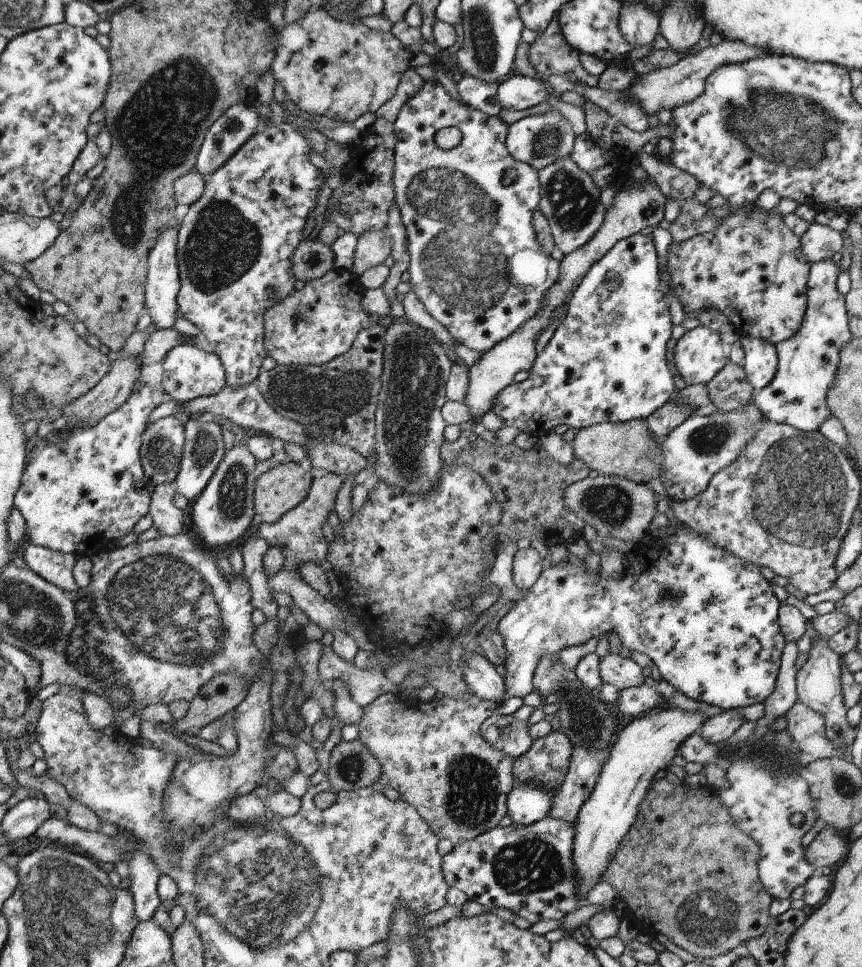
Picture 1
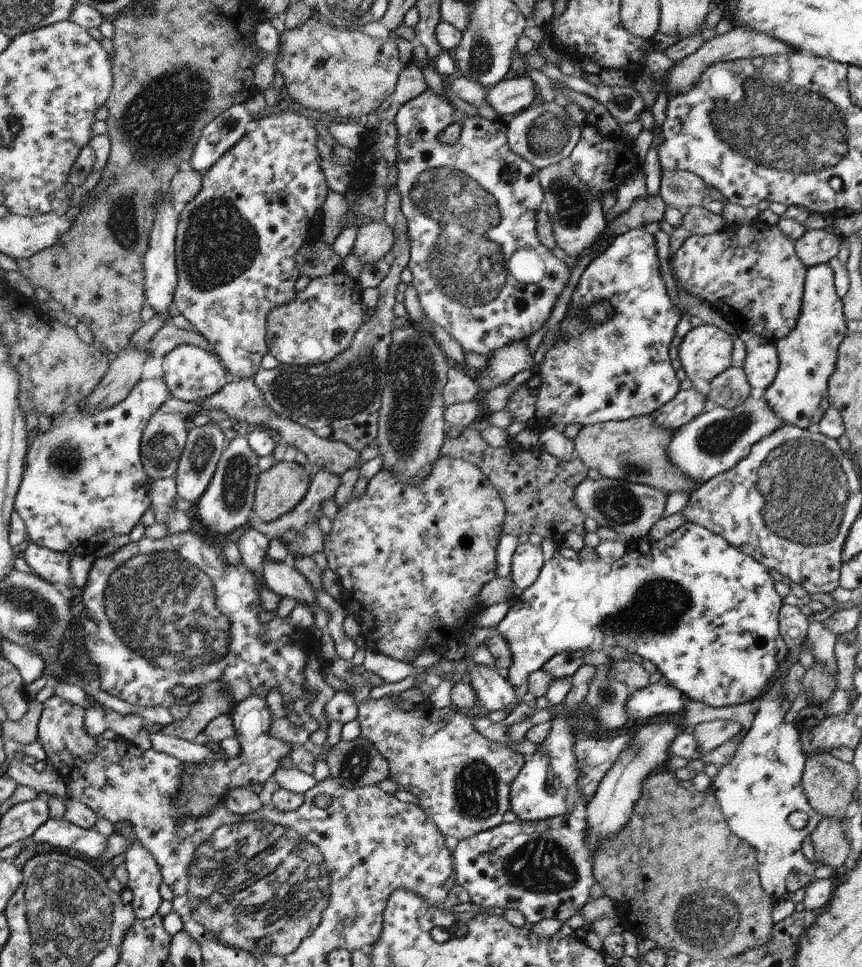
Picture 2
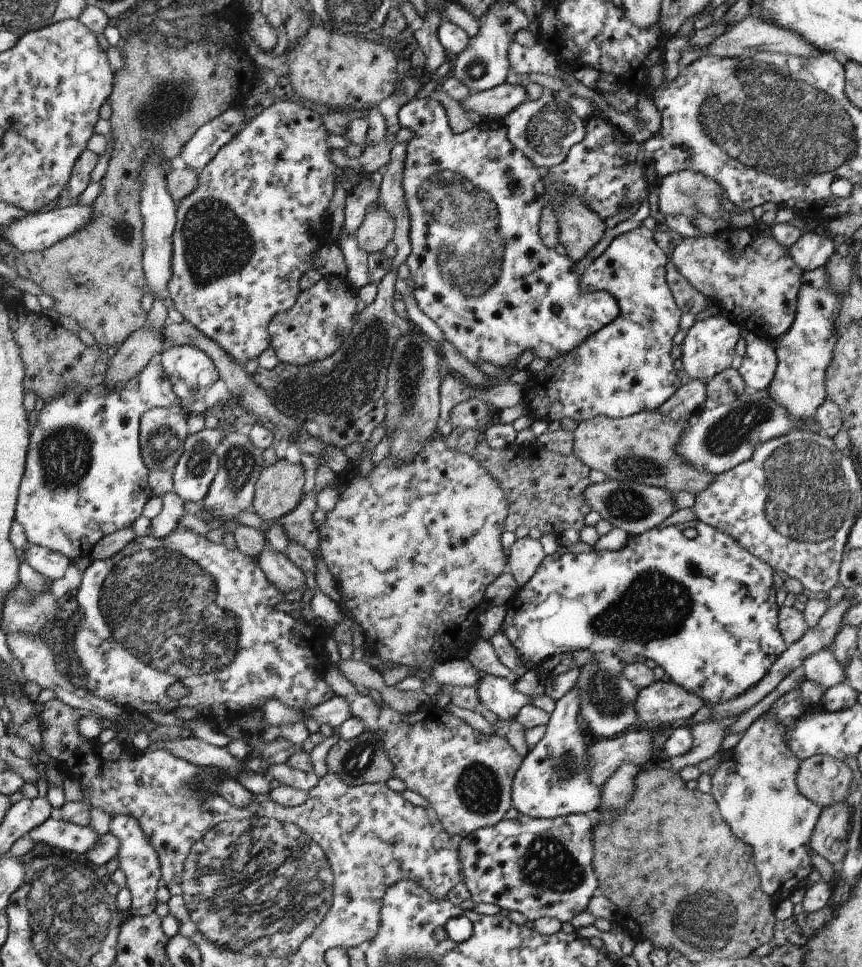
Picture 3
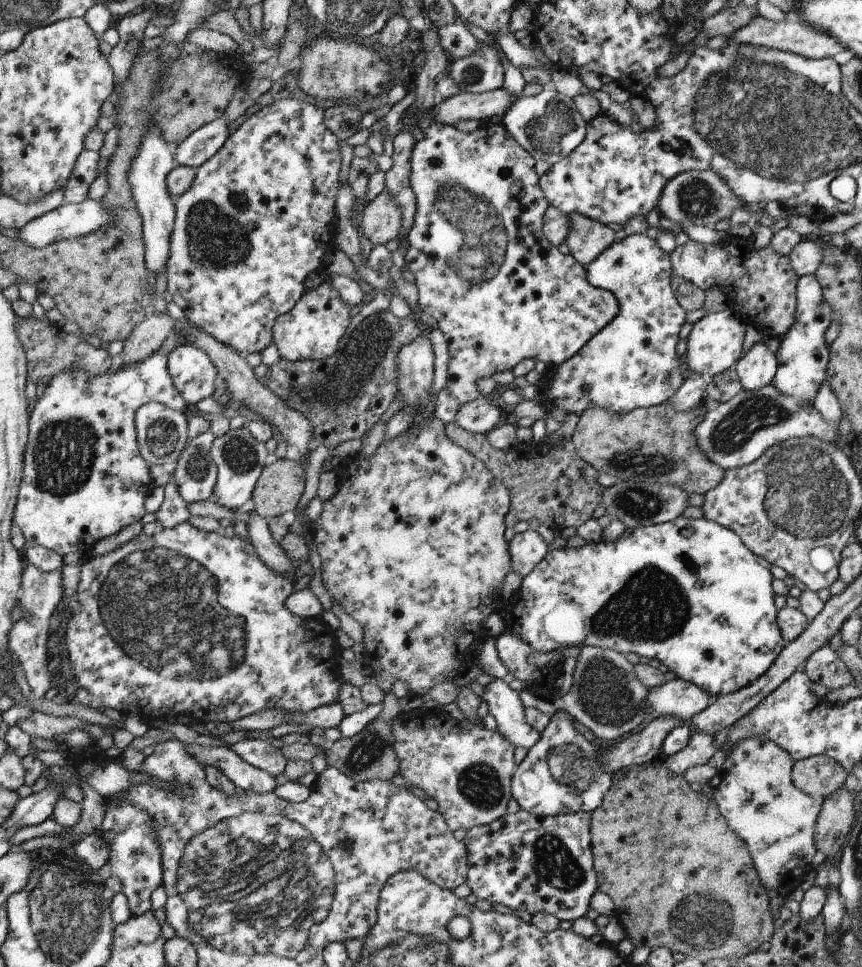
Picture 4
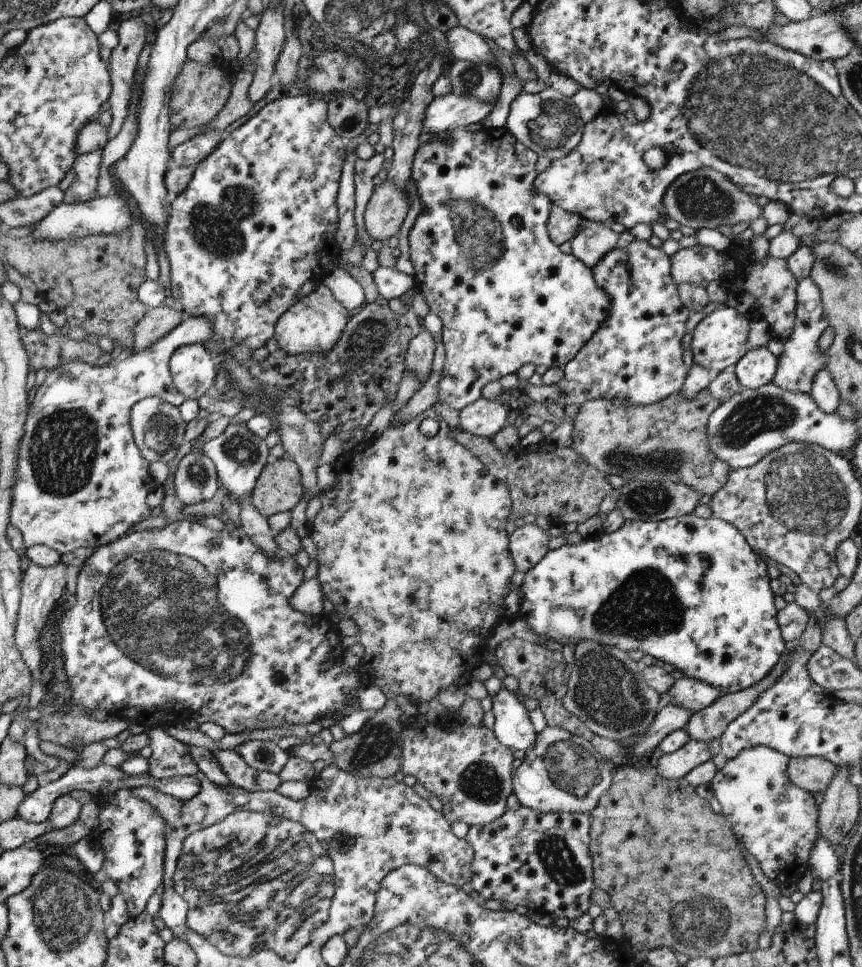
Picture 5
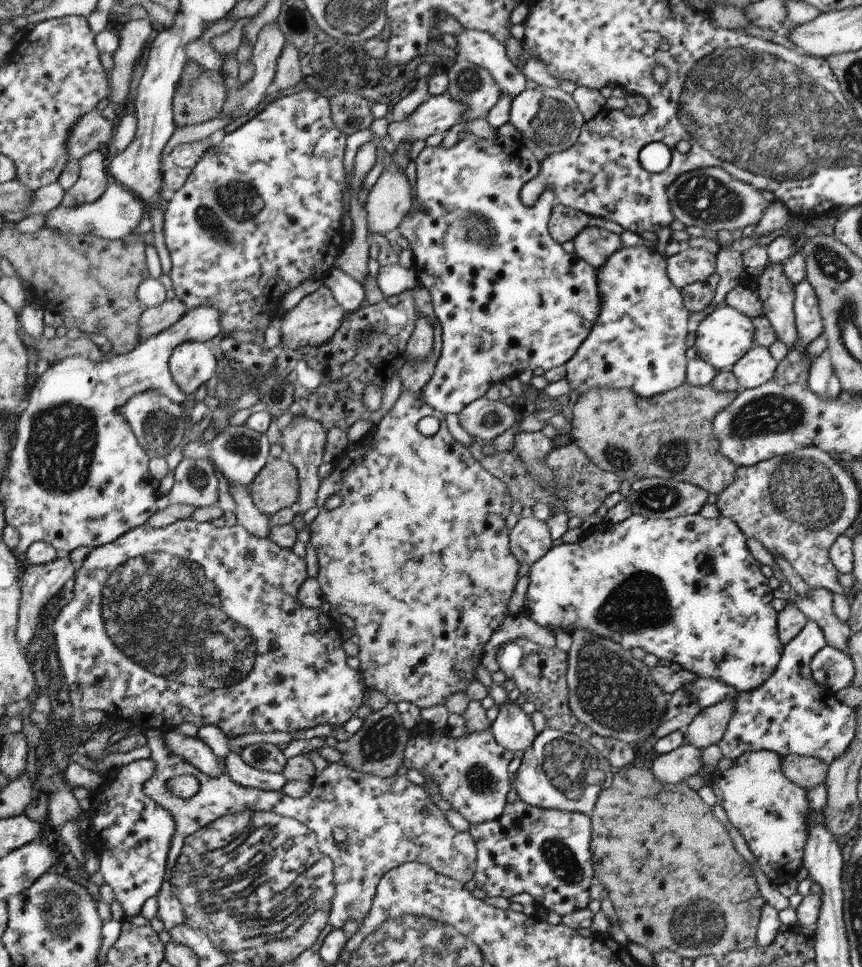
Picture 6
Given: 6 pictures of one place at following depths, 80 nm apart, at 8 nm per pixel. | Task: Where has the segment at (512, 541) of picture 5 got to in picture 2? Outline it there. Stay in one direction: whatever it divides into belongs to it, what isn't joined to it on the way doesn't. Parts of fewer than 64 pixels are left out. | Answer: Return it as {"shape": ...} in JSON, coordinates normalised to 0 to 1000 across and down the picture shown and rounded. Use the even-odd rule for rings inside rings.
{"shape":[[[615,560],[599,566],[593,579],[593,593],[589,596],[595,602],[597,613],[604,613],[622,602],[631,581],[629,568]]]}

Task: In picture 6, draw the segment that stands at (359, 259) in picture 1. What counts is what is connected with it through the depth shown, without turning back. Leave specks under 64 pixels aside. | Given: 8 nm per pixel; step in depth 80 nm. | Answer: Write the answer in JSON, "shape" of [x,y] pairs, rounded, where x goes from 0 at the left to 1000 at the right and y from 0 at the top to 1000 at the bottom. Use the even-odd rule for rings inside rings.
{"shape":[[[456,164],[452,170],[443,177],[422,211],[429,242],[455,240],[478,215],[478,194],[469,175],[461,173]]]}

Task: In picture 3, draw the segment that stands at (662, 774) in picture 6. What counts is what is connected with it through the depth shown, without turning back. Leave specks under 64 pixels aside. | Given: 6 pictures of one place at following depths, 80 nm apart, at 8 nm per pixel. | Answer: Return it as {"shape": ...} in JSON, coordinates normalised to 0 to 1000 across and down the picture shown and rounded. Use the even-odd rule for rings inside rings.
{"shape":[[[819,746],[805,748],[802,752],[804,768],[800,778],[792,781],[781,782],[774,790],[787,798],[798,791],[809,791],[831,779],[836,778],[838,765],[847,755],[847,750],[833,746]]]}

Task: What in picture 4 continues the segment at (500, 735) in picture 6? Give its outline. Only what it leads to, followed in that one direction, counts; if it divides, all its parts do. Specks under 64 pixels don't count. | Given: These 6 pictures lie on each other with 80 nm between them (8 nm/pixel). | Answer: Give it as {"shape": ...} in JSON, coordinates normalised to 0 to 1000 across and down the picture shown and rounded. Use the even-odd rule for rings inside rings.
{"shape":[[[572,702],[561,711],[557,721],[566,728],[567,738],[577,747],[577,756],[596,770],[617,774],[628,758],[609,746],[609,731],[602,716],[594,714],[587,702]]]}

